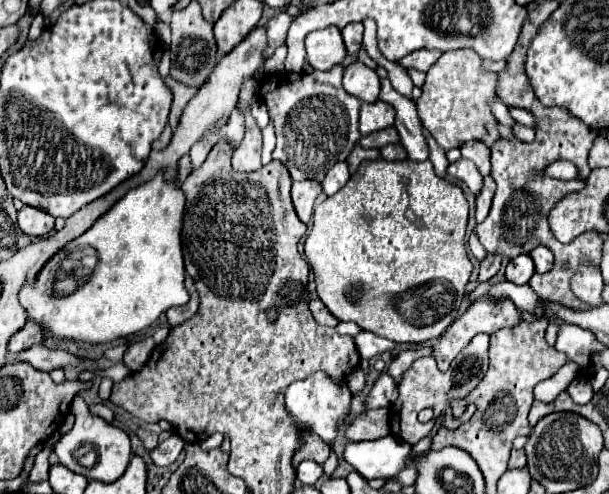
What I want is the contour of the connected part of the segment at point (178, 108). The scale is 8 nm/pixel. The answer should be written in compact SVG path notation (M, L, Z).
M163 68L163 80L167 82L167 86L169 86L171 92L173 92L173 106L171 106L171 114L169 114L169 124L175 128L177 122L179 122L179 116L181 116L183 108L185 108L187 102L193 98L195 88L189 88L189 86L185 86L185 84L175 82L165 70L167 70L167 68Z

